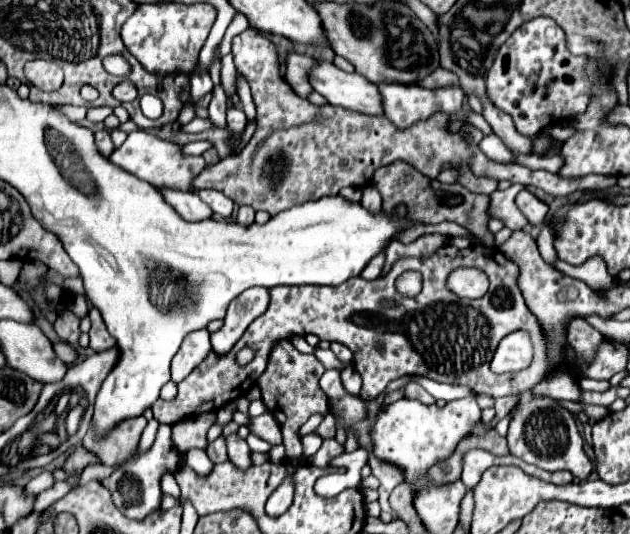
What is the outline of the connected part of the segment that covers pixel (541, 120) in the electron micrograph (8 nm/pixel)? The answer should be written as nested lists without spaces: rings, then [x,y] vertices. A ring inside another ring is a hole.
[[[535,17],[523,23],[499,49],[487,73],[487,95],[511,115],[521,135],[531,137],[545,125],[565,123],[573,113],[587,109],[591,85],[585,77],[585,57],[575,57],[565,49],[563,29],[549,17]]]

